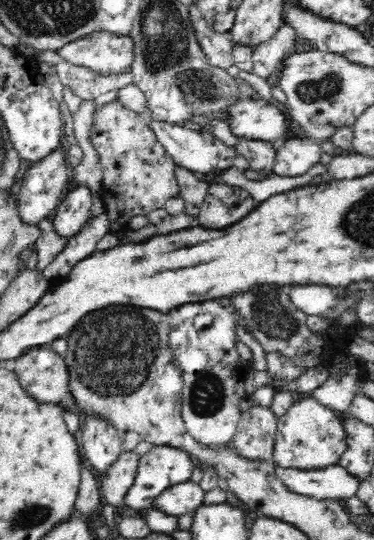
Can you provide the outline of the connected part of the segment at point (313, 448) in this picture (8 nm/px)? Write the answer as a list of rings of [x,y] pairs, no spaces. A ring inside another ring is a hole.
[[[306,394],[286,413],[278,416],[273,461],[276,467],[302,470],[322,470],[341,462],[349,446],[346,432],[346,412],[326,406],[312,394]]]

